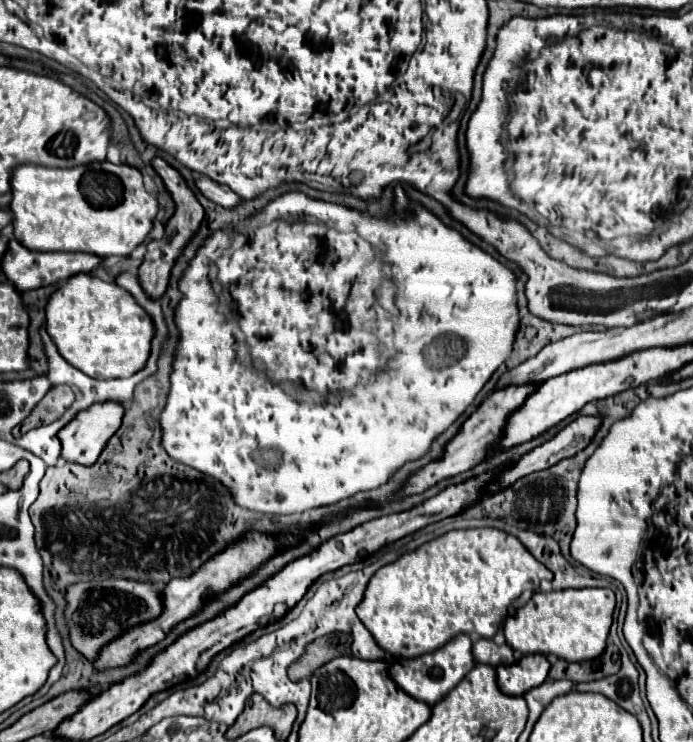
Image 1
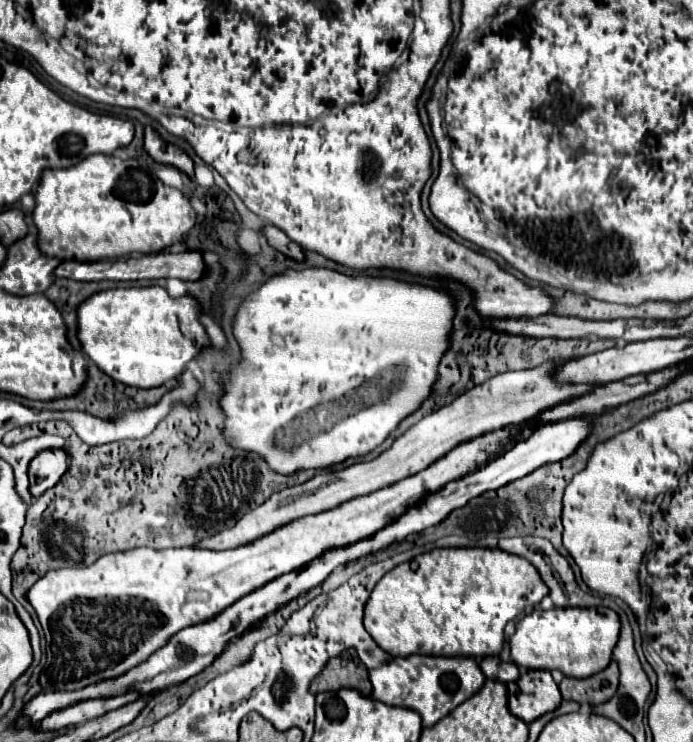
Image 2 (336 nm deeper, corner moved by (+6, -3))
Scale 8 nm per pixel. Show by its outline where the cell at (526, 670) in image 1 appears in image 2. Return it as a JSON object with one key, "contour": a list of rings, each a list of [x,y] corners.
{"contour":[[[530,669],[518,681],[508,683],[508,707],[522,721],[530,723],[560,705],[562,697],[550,671]]]}

